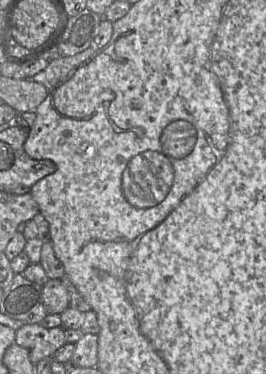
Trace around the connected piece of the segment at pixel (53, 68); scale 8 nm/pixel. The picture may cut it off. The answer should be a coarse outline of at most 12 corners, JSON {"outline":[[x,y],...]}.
{"outline":[[93,49],[49,62],[31,80],[48,91],[83,64]]}

